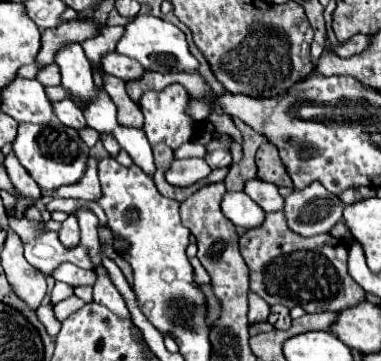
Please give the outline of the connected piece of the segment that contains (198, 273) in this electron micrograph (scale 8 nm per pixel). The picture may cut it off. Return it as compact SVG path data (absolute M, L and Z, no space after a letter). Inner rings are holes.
M197 257L189 258L192 267L194 268L194 278L199 286L210 283L211 279L207 271L201 265Z

